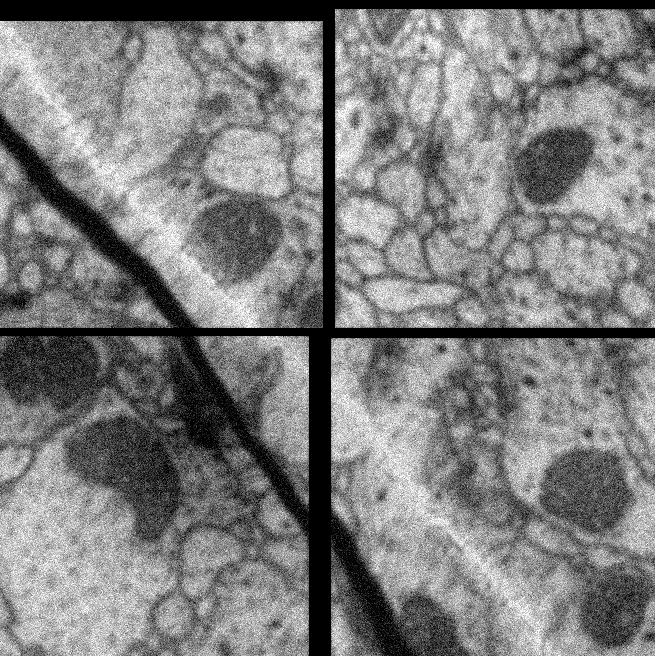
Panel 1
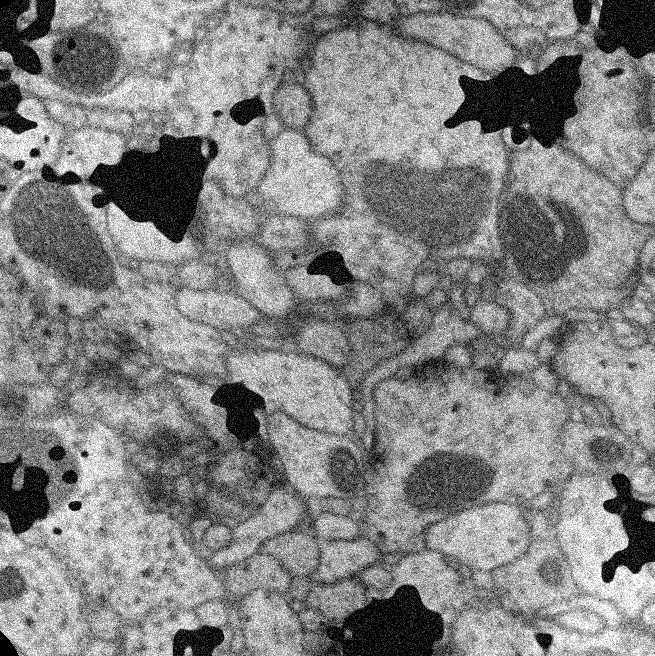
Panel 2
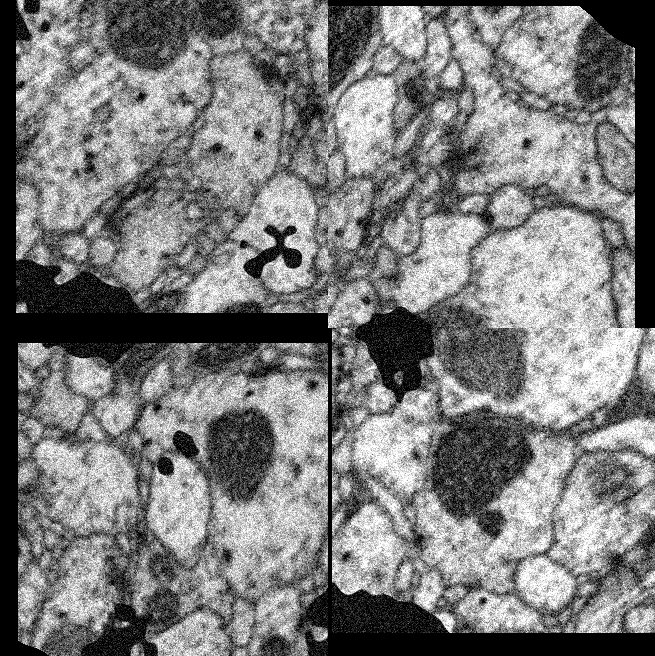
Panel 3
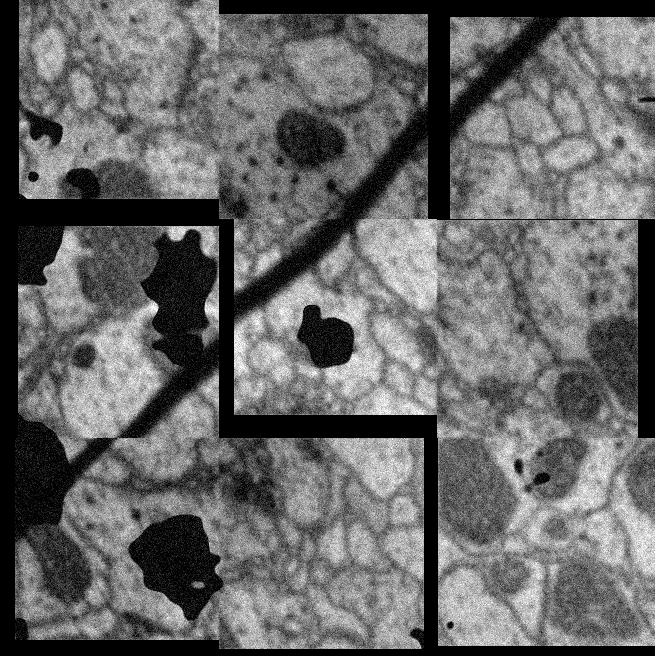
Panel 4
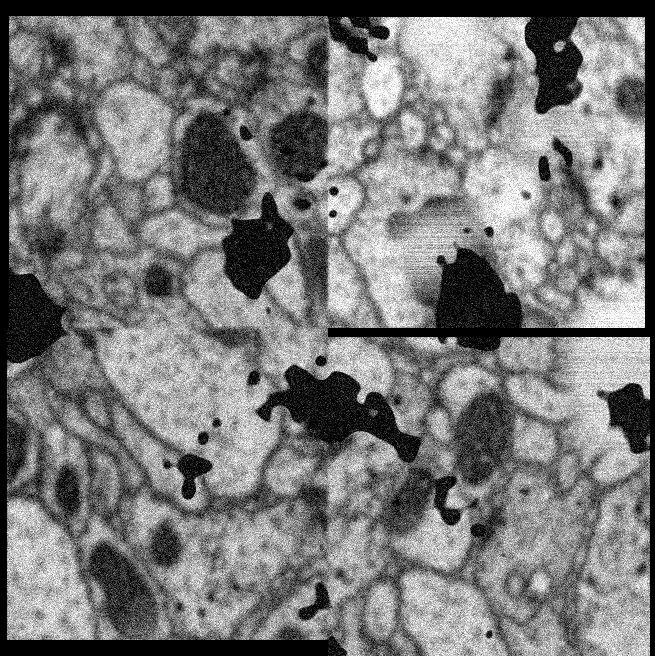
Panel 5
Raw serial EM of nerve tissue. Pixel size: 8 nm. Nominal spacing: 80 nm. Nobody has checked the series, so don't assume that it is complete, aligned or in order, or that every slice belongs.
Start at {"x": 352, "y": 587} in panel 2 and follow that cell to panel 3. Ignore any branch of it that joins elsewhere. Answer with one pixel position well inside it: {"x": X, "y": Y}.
{"x": 58, "y": 405}

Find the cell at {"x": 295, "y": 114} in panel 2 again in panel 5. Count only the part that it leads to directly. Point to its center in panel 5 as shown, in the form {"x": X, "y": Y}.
{"x": 289, "y": 474}

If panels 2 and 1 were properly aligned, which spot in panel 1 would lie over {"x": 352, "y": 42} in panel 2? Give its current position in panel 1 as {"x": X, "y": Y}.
{"x": 84, "y": 642}

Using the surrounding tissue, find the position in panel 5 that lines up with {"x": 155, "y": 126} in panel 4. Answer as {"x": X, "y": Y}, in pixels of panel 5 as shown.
{"x": 472, "y": 156}

